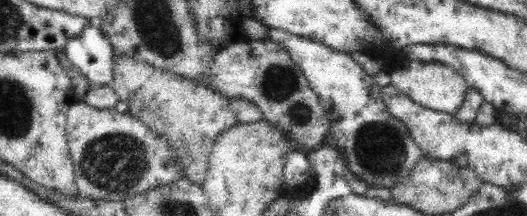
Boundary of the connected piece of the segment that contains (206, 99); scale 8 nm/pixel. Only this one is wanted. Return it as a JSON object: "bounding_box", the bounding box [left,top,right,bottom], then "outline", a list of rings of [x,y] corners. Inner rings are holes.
{"bounding_box":[113,55,239,186],"outline":[[[116,55],[114,57],[113,88],[119,96],[119,100],[127,101],[128,112],[132,117],[154,131],[154,135],[164,137],[168,147],[174,153],[172,163],[178,167],[179,176],[186,177],[192,183],[202,186],[207,177],[209,158],[217,136],[239,124],[237,114],[231,107],[230,98],[221,96],[220,93],[211,88],[196,84],[191,79],[150,66],[146,61],[140,61],[128,57],[128,55]]]}

